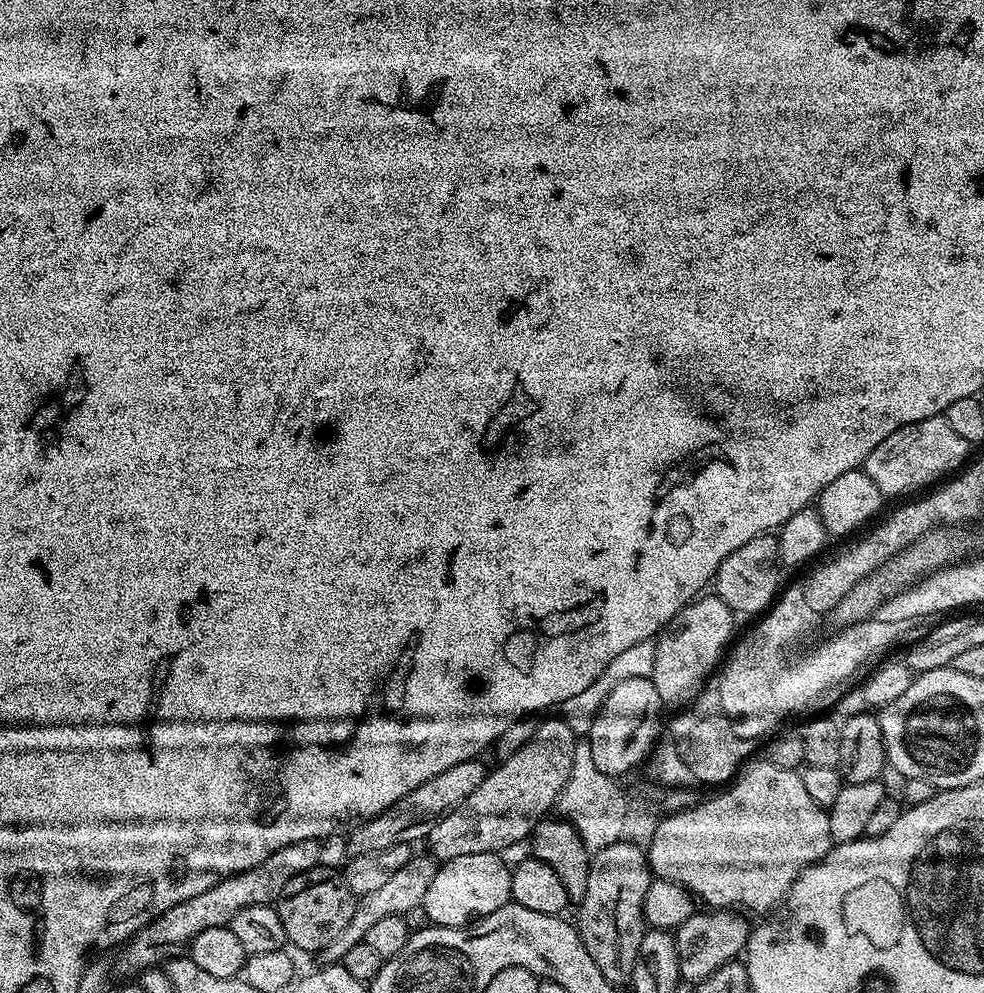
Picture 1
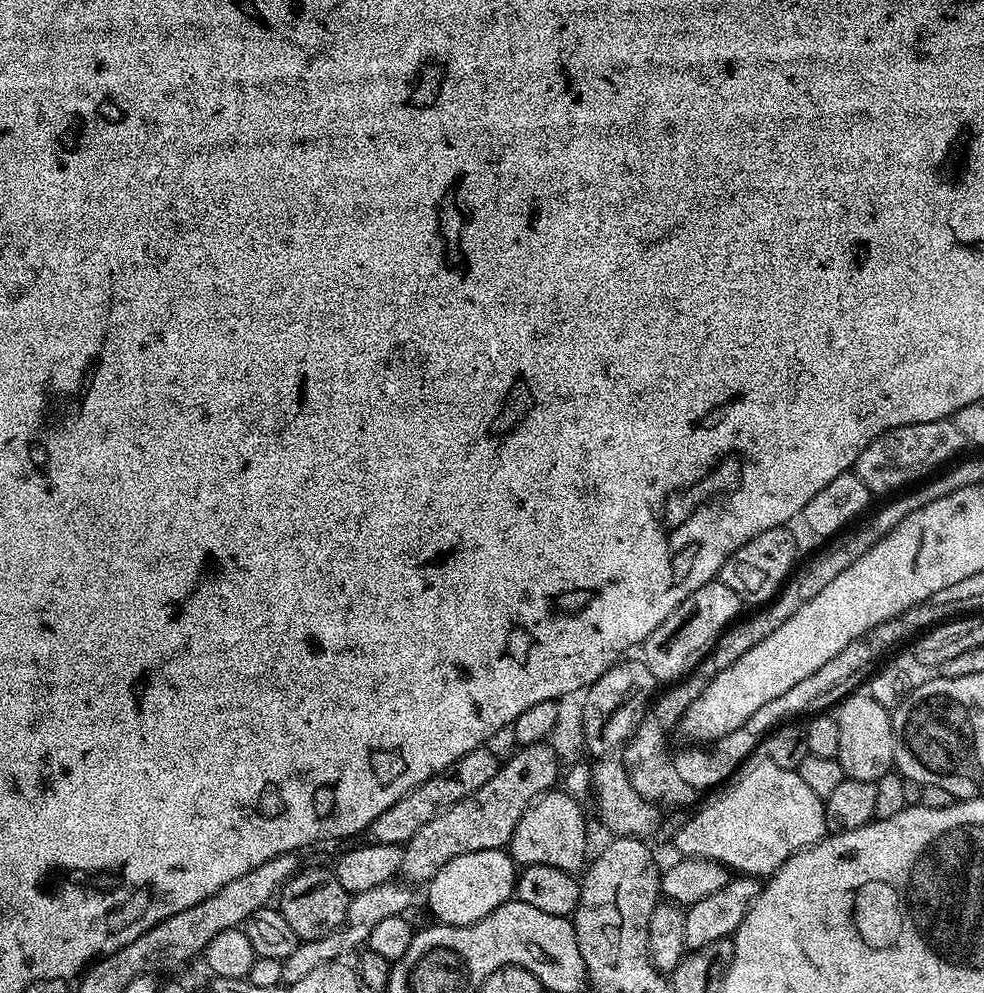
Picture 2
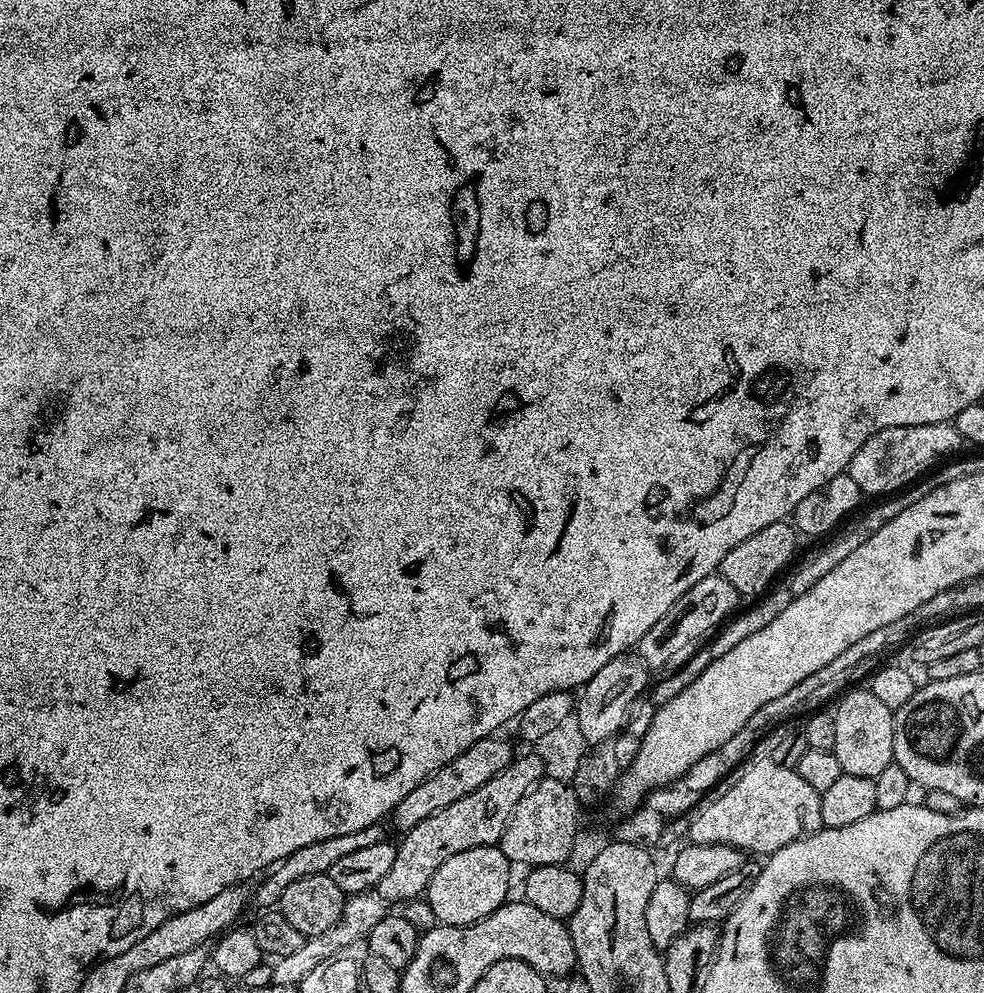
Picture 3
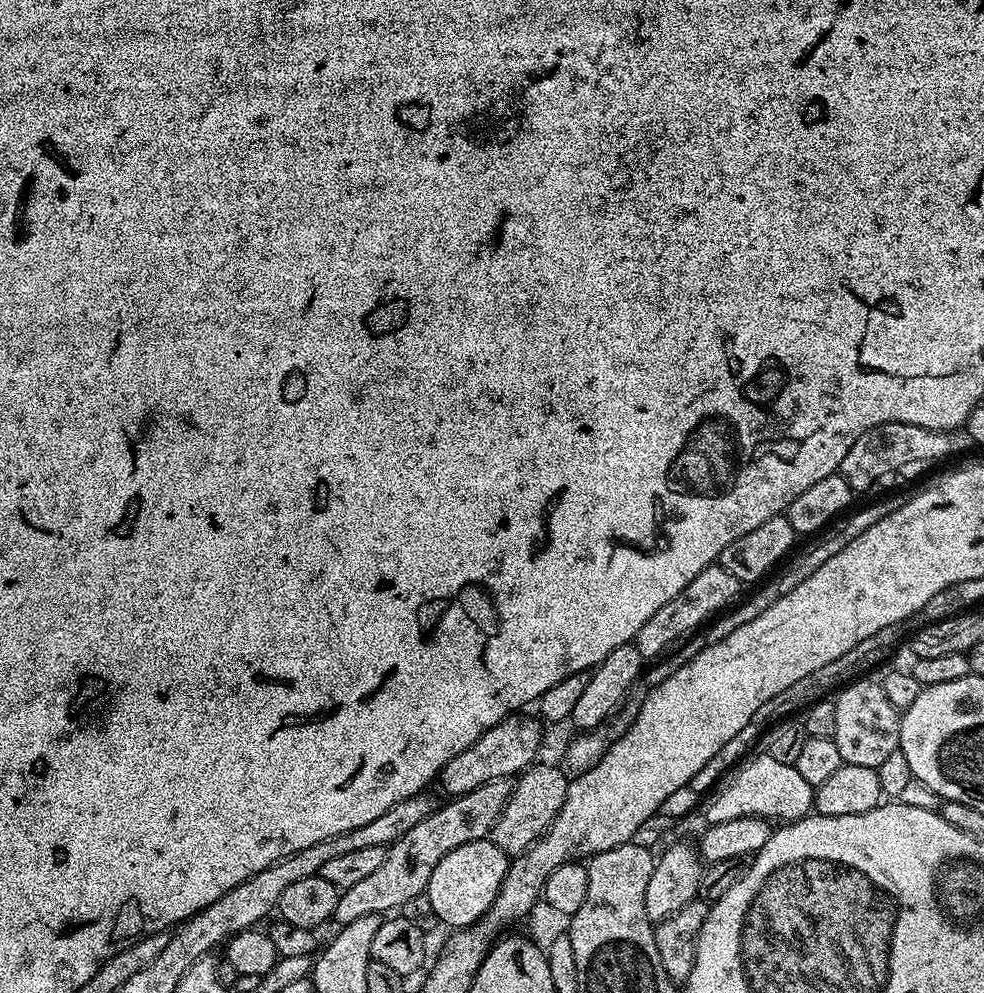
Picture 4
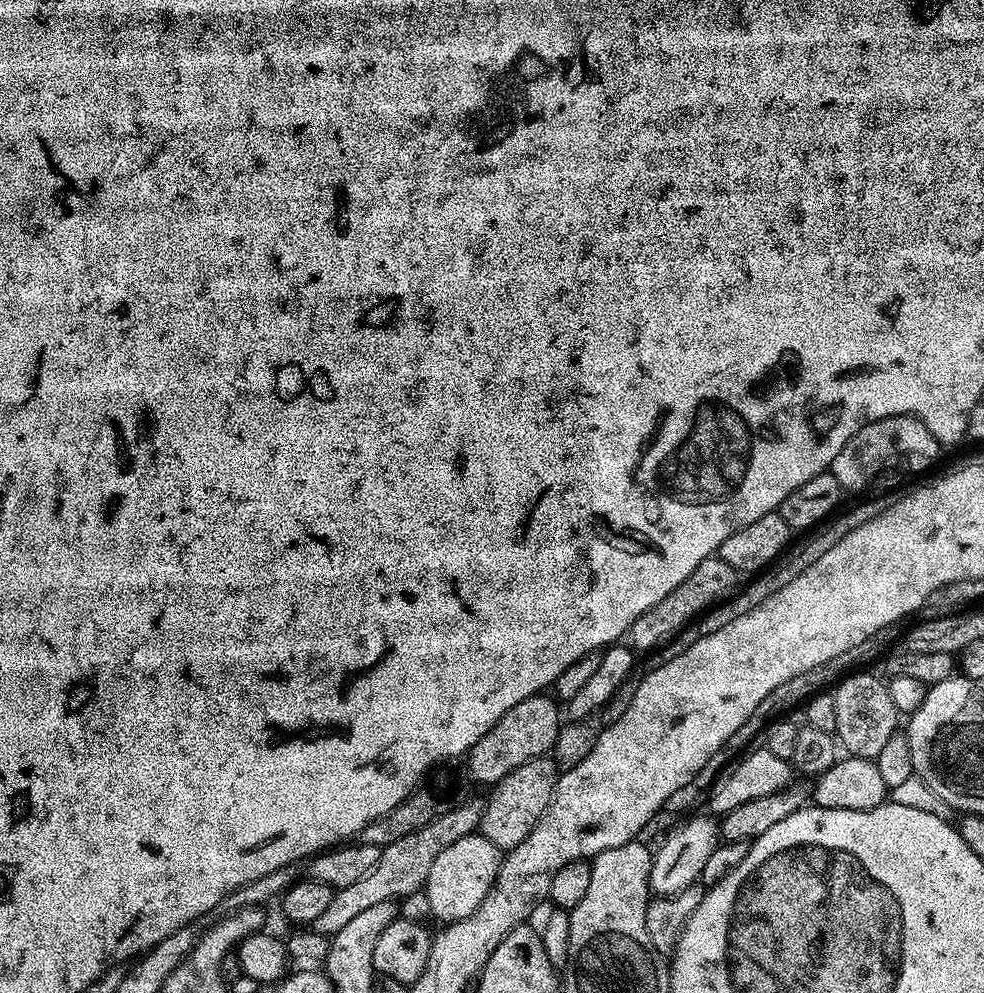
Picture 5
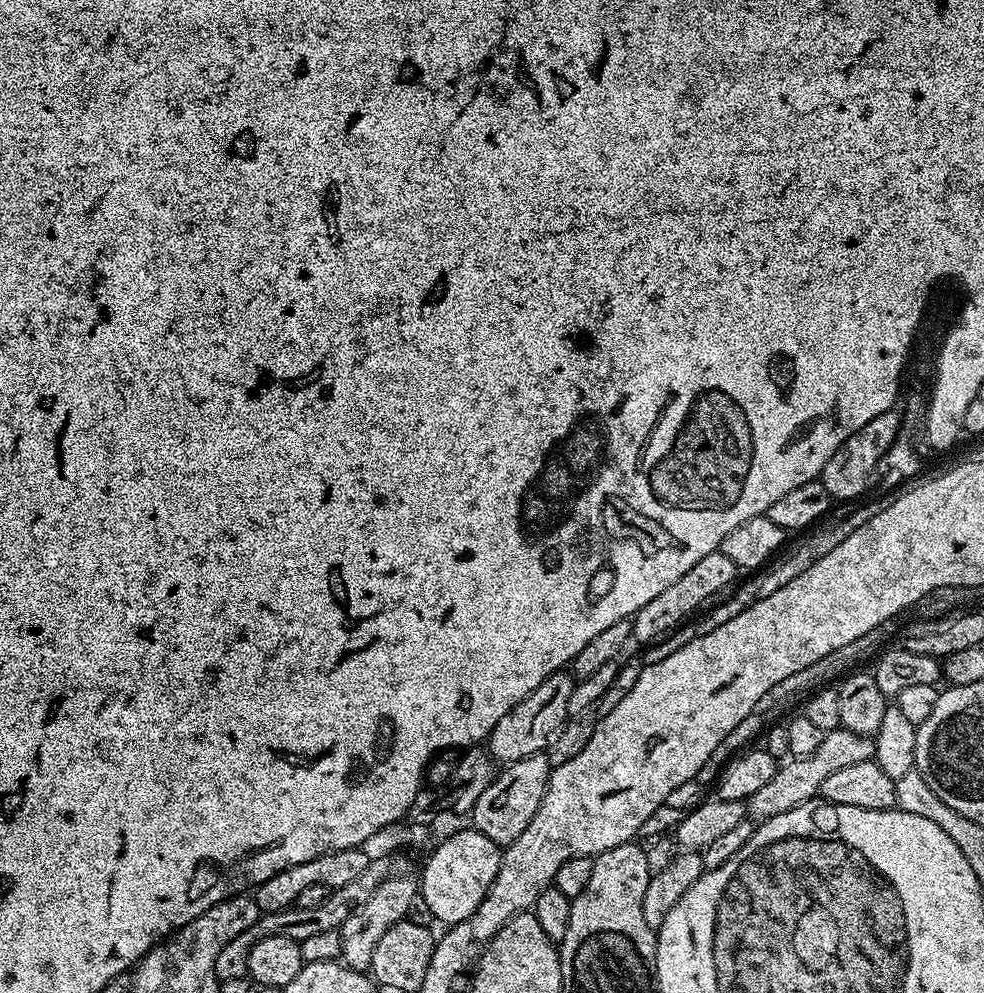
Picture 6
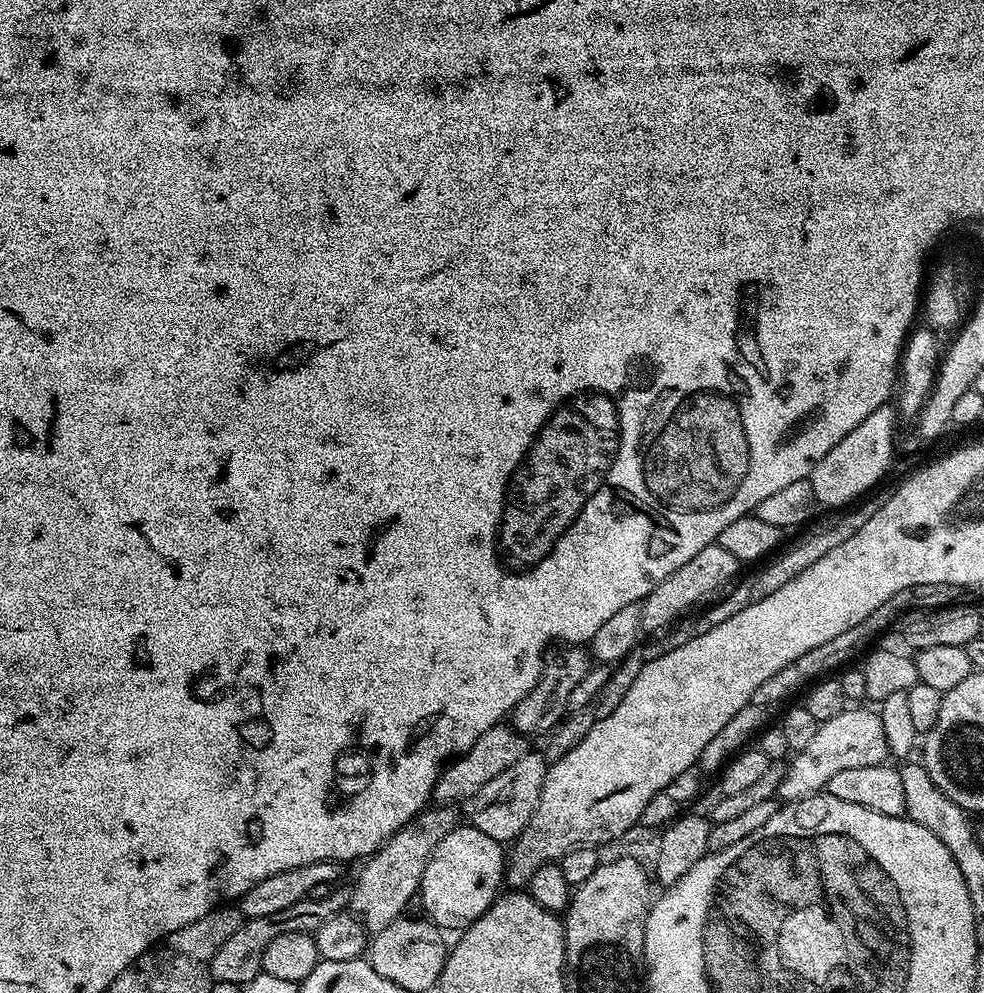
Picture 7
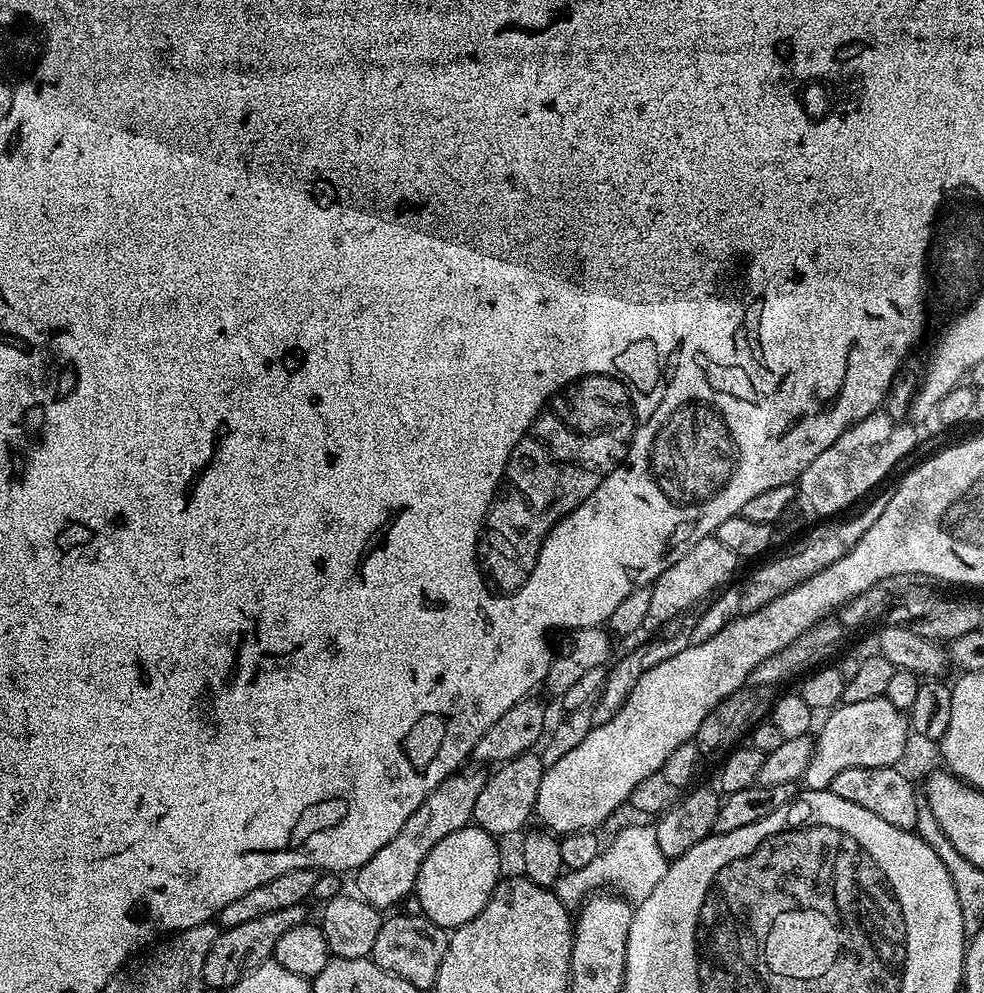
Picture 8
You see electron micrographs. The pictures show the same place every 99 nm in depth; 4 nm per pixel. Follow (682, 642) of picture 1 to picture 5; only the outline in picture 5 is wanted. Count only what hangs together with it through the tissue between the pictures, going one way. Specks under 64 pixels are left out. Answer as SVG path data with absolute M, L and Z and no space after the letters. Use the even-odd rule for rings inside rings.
M720 555L706 558L698 566L698 570L694 570L694 574L690 574L690 578L686 578L686 582L682 582L682 586L670 590L670 594L666 594L666 598L662 598L662 602L650 606L650 610L646 610L646 614L637 618L634 626L630 626L626 637L627 643L637 653L648 652L651 648L666 643L671 636L678 635L692 619L691 624L701 614L708 612L717 602L731 597L738 588L736 580L738 580L738 574L734 570L734 566L726 566L726 562L722 562Z

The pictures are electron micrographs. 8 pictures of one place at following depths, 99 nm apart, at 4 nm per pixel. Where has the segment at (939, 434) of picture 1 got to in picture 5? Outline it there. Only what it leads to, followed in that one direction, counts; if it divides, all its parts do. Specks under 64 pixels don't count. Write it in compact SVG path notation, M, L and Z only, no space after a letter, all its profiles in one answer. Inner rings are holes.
M911 414L891 416L859 428L846 446L838 450L838 458L834 458L830 471L845 493L860 492L895 456L908 456L912 464L932 464L939 458L940 452L942 446L919 418Z

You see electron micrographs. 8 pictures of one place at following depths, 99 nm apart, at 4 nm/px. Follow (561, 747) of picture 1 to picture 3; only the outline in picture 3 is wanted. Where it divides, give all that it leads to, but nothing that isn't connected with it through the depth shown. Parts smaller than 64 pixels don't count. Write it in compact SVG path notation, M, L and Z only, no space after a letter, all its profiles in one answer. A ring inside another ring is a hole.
M517 755L506 770L490 778L490 782L458 798L458 802L450 802L450 806L422 818L418 826L399 837L394 866L390 866L374 891L389 902L423 897L428 891L430 878L434 878L438 866L442 866L446 858L454 858L454 854L462 854L462 850L474 850L478 846L499 845L502 830L506 830L506 822L510 822L510 814L514 814L514 806L518 806L524 795L545 776L544 764L538 756Z

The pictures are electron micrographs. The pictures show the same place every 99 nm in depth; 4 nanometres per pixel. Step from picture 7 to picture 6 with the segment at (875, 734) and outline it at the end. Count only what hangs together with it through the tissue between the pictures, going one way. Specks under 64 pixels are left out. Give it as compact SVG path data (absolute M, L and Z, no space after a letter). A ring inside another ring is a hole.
M843 726L833 732L825 732L818 750L814 750L812 756L801 760L792 758L777 767L774 778L770 778L766 786L758 789L758 794L754 794L747 800L747 815L756 822L778 818L778 814L786 814L786 810L794 810L794 806L802 806L817 799L820 796L822 782L826 782L830 774L842 770L842 766L854 766L854 762L866 762L873 759L873 756L874 744L869 737L852 733Z

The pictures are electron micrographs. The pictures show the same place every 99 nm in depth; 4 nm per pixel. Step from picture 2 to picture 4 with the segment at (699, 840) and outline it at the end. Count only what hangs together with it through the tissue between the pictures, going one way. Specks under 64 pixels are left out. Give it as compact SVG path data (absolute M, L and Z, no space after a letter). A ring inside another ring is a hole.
M763 754L749 755L740 760L717 781L703 801L705 821L708 824L730 822L734 818L761 816L769 822L791 822L809 815L814 808L814 788L798 774L794 764L777 762Z

